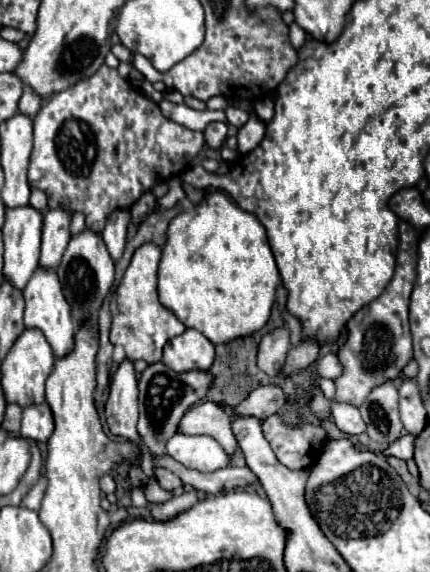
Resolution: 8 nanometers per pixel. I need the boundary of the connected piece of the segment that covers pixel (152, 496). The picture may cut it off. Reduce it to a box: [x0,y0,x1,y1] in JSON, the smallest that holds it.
[144,480,174,504]

